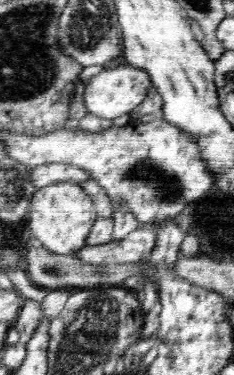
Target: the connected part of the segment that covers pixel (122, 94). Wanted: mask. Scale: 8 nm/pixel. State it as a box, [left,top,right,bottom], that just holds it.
[83,64,152,120]

